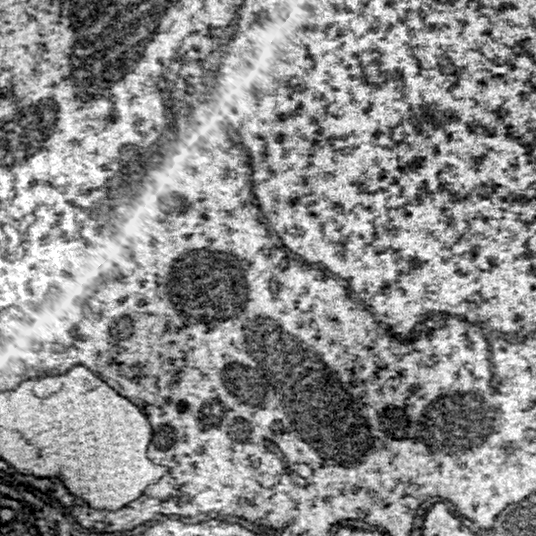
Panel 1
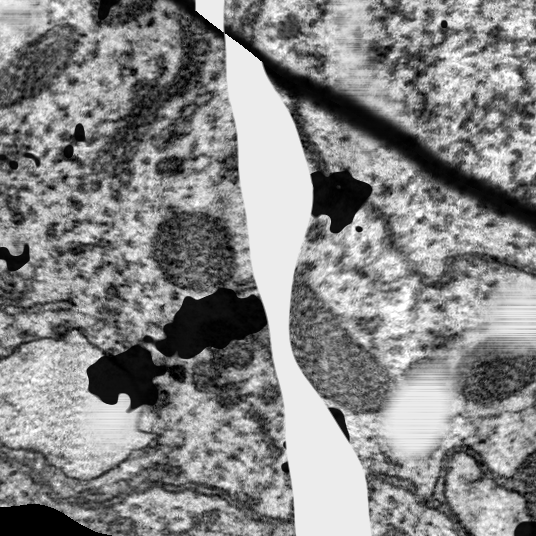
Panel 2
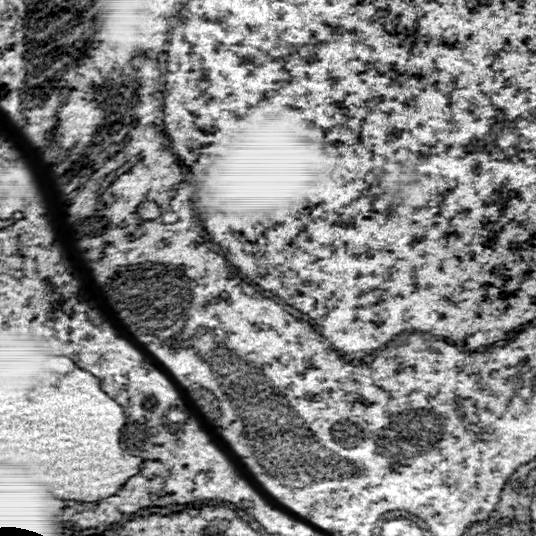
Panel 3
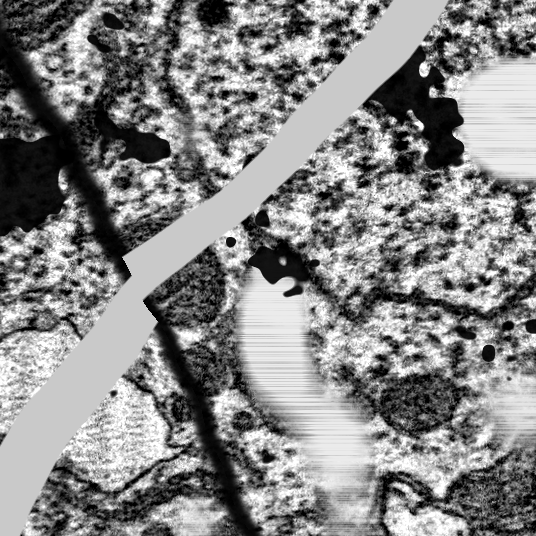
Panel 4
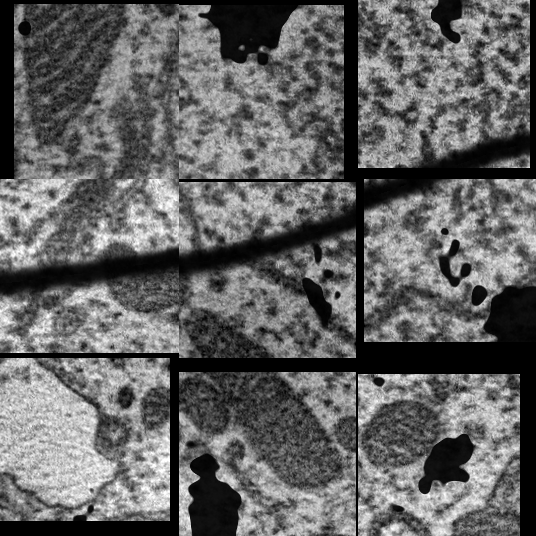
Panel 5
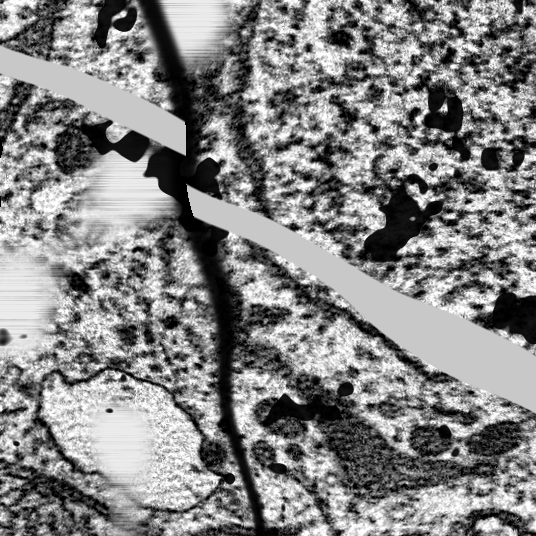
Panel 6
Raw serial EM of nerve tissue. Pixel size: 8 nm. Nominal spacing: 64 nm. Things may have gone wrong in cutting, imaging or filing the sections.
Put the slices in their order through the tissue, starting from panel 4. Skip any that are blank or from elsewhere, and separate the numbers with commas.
4, 2, 1, 5, 3, 6

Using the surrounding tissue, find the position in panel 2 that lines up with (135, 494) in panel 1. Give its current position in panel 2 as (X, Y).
(119, 464)

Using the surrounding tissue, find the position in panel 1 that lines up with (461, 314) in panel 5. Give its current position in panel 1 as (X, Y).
(503, 342)

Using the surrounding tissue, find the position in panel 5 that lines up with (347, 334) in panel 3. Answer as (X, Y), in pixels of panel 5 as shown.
(350, 316)

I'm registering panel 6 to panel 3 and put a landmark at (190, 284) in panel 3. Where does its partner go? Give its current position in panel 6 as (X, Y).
(244, 300)

